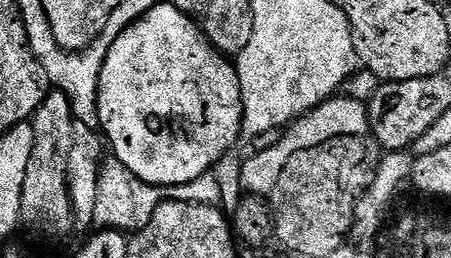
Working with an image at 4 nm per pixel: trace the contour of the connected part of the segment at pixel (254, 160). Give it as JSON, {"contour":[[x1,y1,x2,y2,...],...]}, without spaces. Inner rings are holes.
{"contour":[[336,95,321,102,315,109,310,109,302,117,292,121,282,130,277,144,269,147,269,151,252,152,247,162,242,162,237,173,238,184,242,185,248,194,256,197,270,198,273,187,277,187,277,179,284,169,285,163,293,159,298,149,305,147,321,147,321,143,329,143,329,139,338,137,366,137,371,133,371,117,367,114,364,102,346,95]]}

